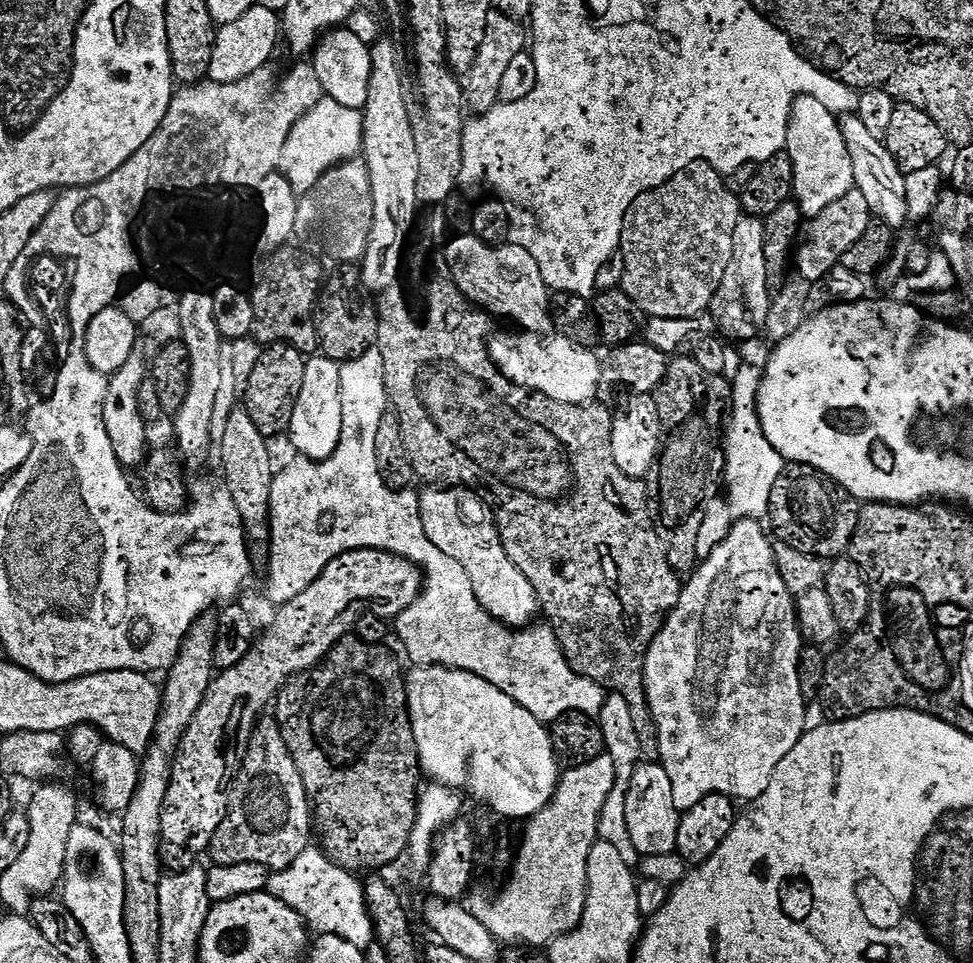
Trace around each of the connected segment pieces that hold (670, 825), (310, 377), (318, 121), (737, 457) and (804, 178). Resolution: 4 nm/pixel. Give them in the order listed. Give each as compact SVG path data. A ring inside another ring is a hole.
M642 762L637 766L626 794L626 827L630 829L630 842L634 842L641 857L676 852L681 815L678 806L674 806L674 786L670 786L670 774L666 774L664 765Z
M316 354L307 361L306 374L302 378L302 394L298 394L287 435L292 436L292 444L303 459L322 461L334 454L342 438L342 386L340 364L329 356Z
M321 98L318 103L296 123L282 146L278 172L283 175L297 194L309 192L336 164L361 155L364 147L364 118L359 108L342 106L338 102Z
M759 383L732 384L732 407L726 424L726 439L722 444L726 465L726 499L732 505L732 511L740 518L767 517L772 488L786 471L784 457L778 454L778 450L774 450L774 446L770 446L762 430L760 415L756 412L758 393Z
M799 96L792 104L786 151L794 166L793 195L805 219L822 214L822 210L838 202L842 194L853 191L854 166L850 166L850 154L842 138L840 120L837 113L818 102L818 98Z

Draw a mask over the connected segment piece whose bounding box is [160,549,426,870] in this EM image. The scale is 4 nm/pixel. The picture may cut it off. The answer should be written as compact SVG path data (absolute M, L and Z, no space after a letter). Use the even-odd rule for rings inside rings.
M358 549L344 552L321 572L321 576L298 594L292 601L275 609L276 617L268 629L253 644L250 654L238 662L238 666L225 668L213 679L198 714L192 725L184 731L179 749L172 761L172 784L166 790L166 802L162 810L160 836L172 840L172 861L167 867L172 870L187 870L197 863L196 856L209 851L216 831L228 813L228 798L234 784L234 774L239 773L244 755L252 737L252 731L265 715L264 707L271 705L280 694L280 689L294 676L309 672L327 657L328 651L339 644L359 618L360 612L373 612L376 616L400 616L420 598L426 580L422 569L395 552L379 552L377 549Z

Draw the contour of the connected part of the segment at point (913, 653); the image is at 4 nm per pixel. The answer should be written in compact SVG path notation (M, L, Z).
M896 586L889 592L892 592L888 596L888 612L892 615L890 647L909 680L915 681L919 688L925 688L930 693L939 692L948 684L950 669L940 648L939 638L936 637L933 611L924 600L924 595L914 588Z

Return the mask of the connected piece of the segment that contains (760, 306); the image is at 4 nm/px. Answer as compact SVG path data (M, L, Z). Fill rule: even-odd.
M741 215L734 229L734 254L730 254L730 266L726 266L722 286L718 286L710 309L710 316L716 319L717 326L736 342L759 337L768 323L773 293L766 286L766 254L762 254L763 245L763 219Z

